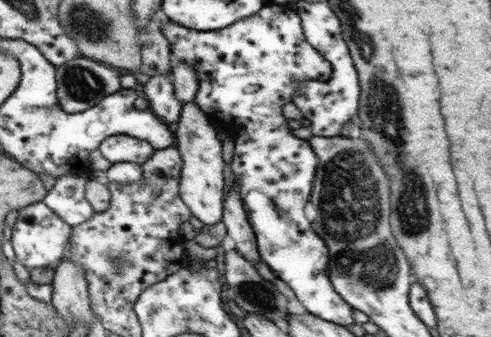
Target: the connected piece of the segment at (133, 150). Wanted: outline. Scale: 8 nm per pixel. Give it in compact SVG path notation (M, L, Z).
M112 135L100 143L99 150L111 163L133 162L142 166L152 156L155 148L133 136Z

